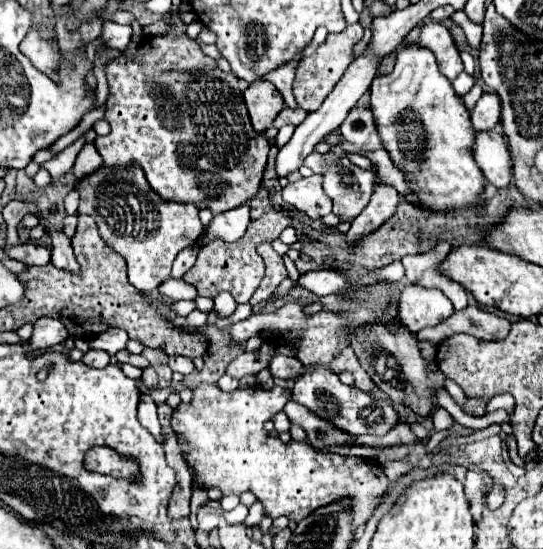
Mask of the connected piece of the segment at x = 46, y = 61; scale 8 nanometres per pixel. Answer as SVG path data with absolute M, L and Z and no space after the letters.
M32 30L28 34L28 38L24 38L24 42L20 44L20 50L32 60L32 64L36 64L38 70L44 70L44 74L54 74L52 70L58 64L58 50L54 44L44 42L36 30Z

